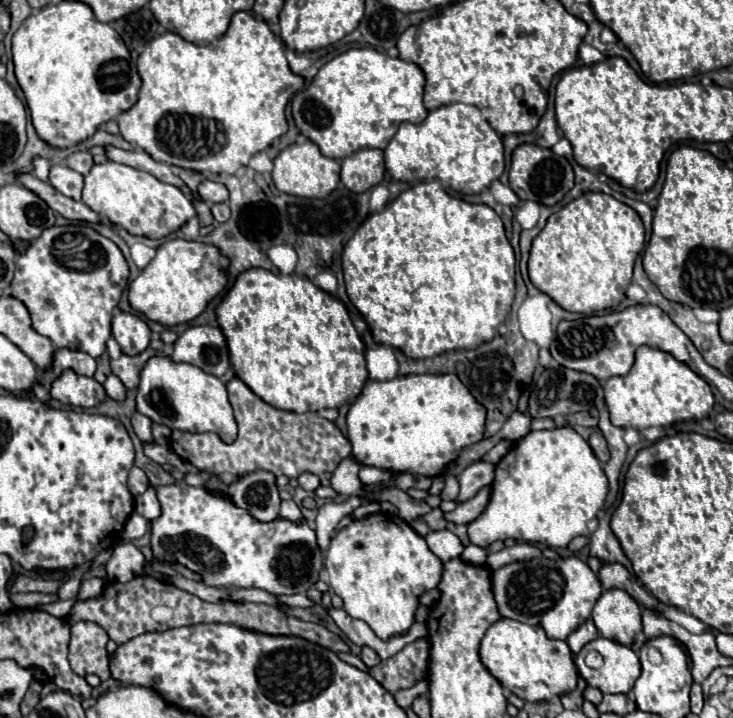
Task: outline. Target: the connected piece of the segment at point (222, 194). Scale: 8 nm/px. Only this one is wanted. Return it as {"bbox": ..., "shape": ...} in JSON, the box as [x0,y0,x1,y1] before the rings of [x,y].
{"bbox":[198,180,228,204],"shape":[[[202,180],[198,184],[198,194],[208,204],[216,204],[216,202],[226,202],[228,200],[228,188],[224,184],[218,184],[218,182],[212,182],[212,180]]]}

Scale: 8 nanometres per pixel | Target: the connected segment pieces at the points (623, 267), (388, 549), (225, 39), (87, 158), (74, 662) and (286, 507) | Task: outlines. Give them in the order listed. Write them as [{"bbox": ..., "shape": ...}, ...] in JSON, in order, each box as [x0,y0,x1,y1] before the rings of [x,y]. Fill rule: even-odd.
[{"bbox":[528,192,644,314],"shape":[[[586,192],[584,196],[572,200],[562,210],[554,212],[540,234],[532,240],[528,276],[530,282],[548,294],[560,308],[568,312],[594,314],[608,308],[614,308],[622,302],[626,288],[632,280],[632,266],[636,256],[644,248],[644,226],[640,216],[626,204],[614,200],[602,192]]]},{"bbox":[324,514,442,640],"shape":[[[372,514],[360,520],[352,520],[348,526],[338,530],[330,540],[330,548],[326,552],[324,568],[328,572],[330,588],[344,600],[344,610],[358,620],[364,620],[380,640],[388,640],[392,636],[402,636],[416,622],[416,610],[420,606],[420,596],[426,590],[432,590],[442,580],[442,562],[432,556],[426,540],[418,536],[408,522],[392,514]]]},{"bbox":[118,12,304,174],"shape":[[[236,12],[230,20],[226,34],[216,44],[208,44],[208,46],[196,46],[196,44],[186,42],[184,38],[176,36],[174,32],[166,32],[164,36],[158,36],[156,40],[152,40],[146,46],[146,50],[138,56],[136,66],[138,66],[138,74],[142,78],[142,88],[138,94],[138,102],[130,110],[126,110],[118,116],[118,126],[120,126],[122,138],[126,142],[142,148],[158,162],[166,162],[166,164],[174,164],[174,166],[182,166],[182,168],[190,168],[190,170],[198,170],[198,172],[214,172],[214,174],[234,174],[240,164],[246,166],[256,152],[266,150],[276,138],[280,138],[288,130],[288,122],[286,122],[286,114],[284,114],[286,104],[304,86],[304,80],[288,68],[282,42],[272,34],[268,24],[264,24],[264,20],[256,20],[256,16],[252,16],[252,12]]]},{"bbox":[66,152,94,176],"shape":[[[74,152],[74,154],[68,156],[66,164],[72,170],[76,170],[76,172],[80,172],[80,174],[86,176],[90,172],[90,168],[94,166],[94,160],[92,160],[92,154],[90,152]]]},{"bbox":[68,621,110,682],"shape":[[[79,621],[71,627],[68,660],[72,670],[78,676],[96,674],[102,682],[110,678],[108,670],[108,652],[106,652],[108,634],[104,628],[89,621]]]},{"bbox":[280,500,302,522],"shape":[[[284,500],[284,502],[282,502],[280,516],[282,516],[284,520],[294,520],[294,522],[300,522],[300,520],[302,520],[302,512],[300,512],[300,508],[298,508],[292,500]]]}]

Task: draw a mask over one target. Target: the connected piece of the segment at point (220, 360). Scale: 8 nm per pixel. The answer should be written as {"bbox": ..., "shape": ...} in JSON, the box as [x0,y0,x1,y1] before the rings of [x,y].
{"bbox":[170,326,230,378],"shape":[[[190,326],[174,342],[174,352],[170,358],[174,362],[194,364],[206,374],[218,378],[230,368],[226,340],[220,328],[212,326]]]}

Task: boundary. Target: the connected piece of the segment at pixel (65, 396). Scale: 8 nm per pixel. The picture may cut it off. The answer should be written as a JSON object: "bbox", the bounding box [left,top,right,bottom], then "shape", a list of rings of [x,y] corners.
{"bbox":[50,368,106,408],"shape":[[[68,368],[52,382],[50,396],[54,400],[60,400],[62,404],[92,408],[106,398],[106,392],[104,392],[104,386],[98,384],[94,378],[80,376]]]}

